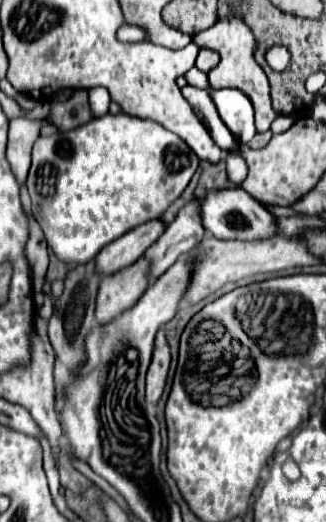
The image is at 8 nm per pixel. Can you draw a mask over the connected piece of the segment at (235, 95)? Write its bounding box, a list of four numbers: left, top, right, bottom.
[209,88,257,144]

